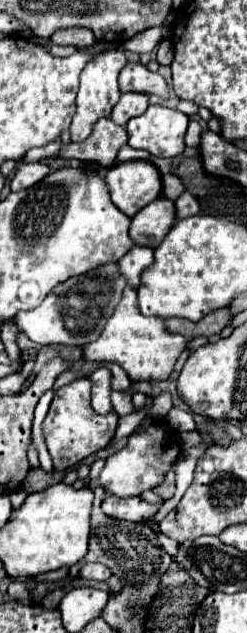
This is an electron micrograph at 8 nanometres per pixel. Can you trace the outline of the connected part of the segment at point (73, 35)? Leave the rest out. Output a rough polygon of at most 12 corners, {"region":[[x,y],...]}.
{"region":[[87,28],[57,30],[51,40],[59,46],[85,48],[95,42]]}

